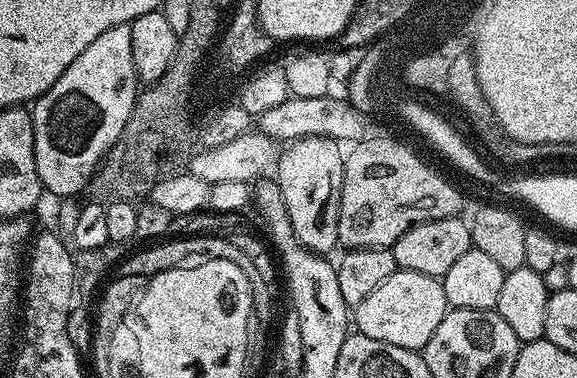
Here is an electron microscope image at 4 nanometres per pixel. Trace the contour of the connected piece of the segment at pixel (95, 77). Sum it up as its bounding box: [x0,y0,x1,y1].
[32,25,140,199]

